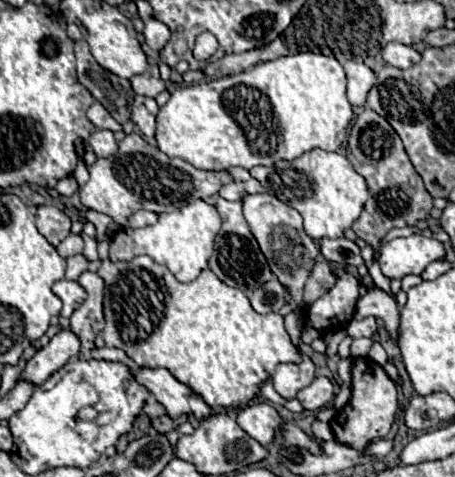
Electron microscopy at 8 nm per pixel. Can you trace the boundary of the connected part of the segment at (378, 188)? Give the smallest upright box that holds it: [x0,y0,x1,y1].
[348,107,432,249]

